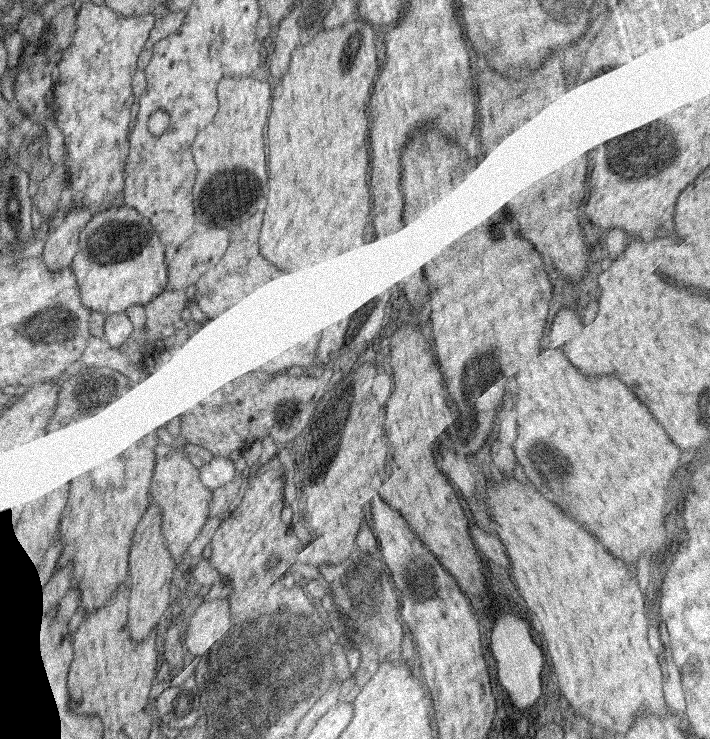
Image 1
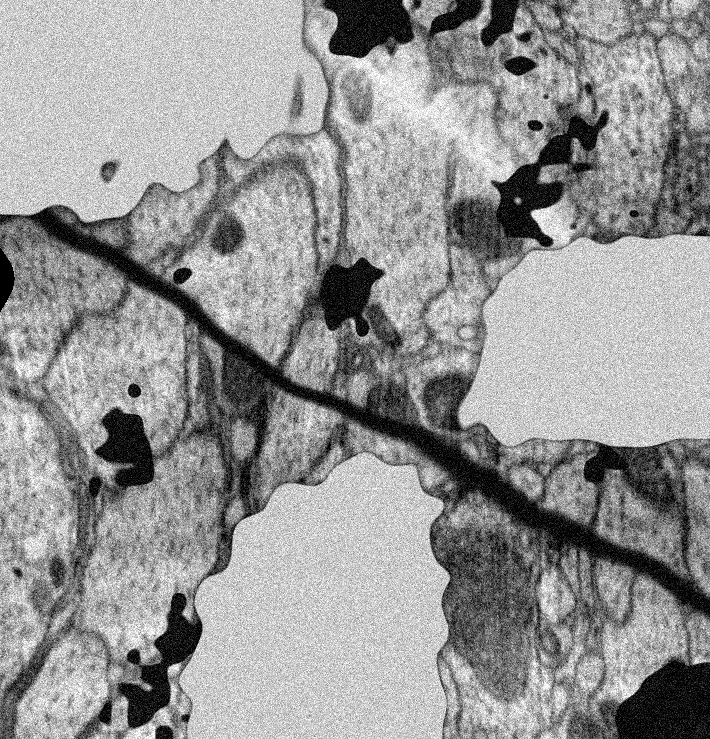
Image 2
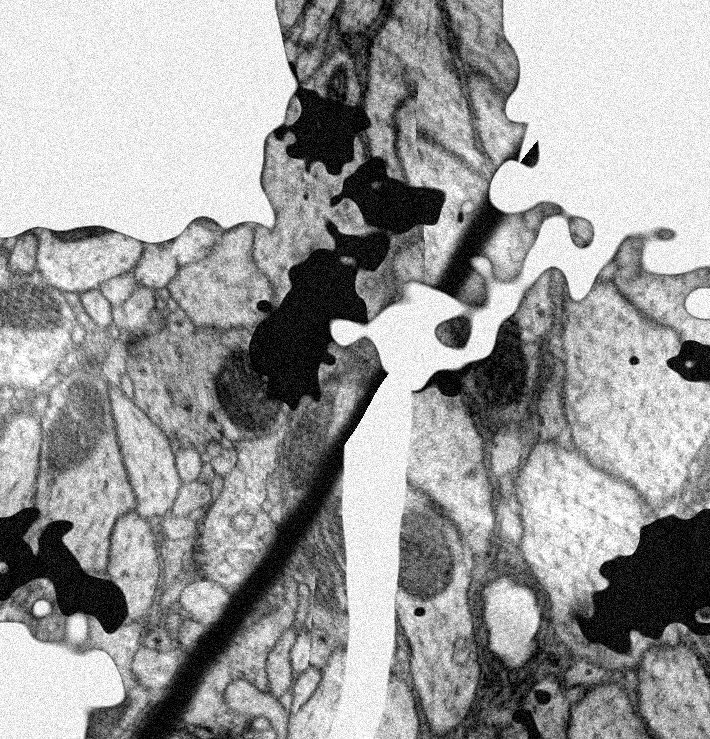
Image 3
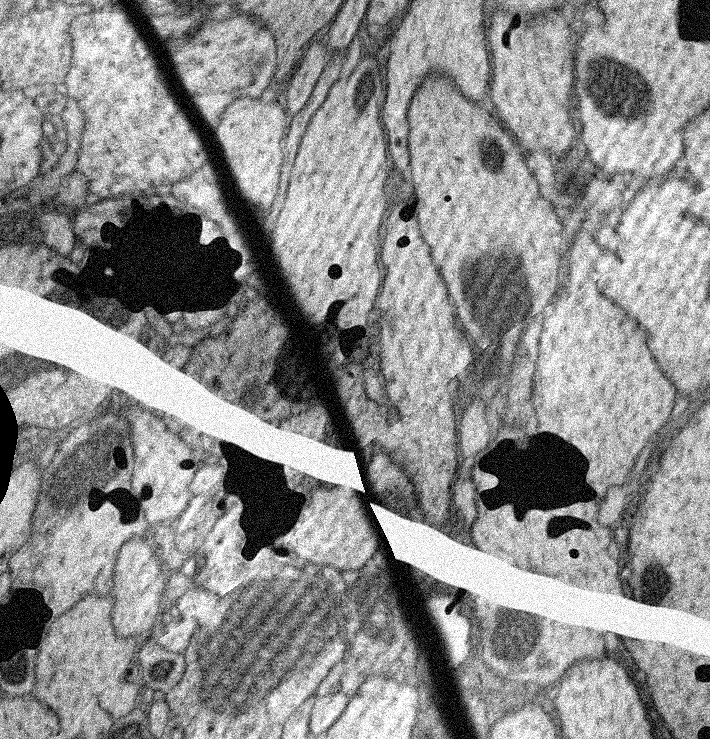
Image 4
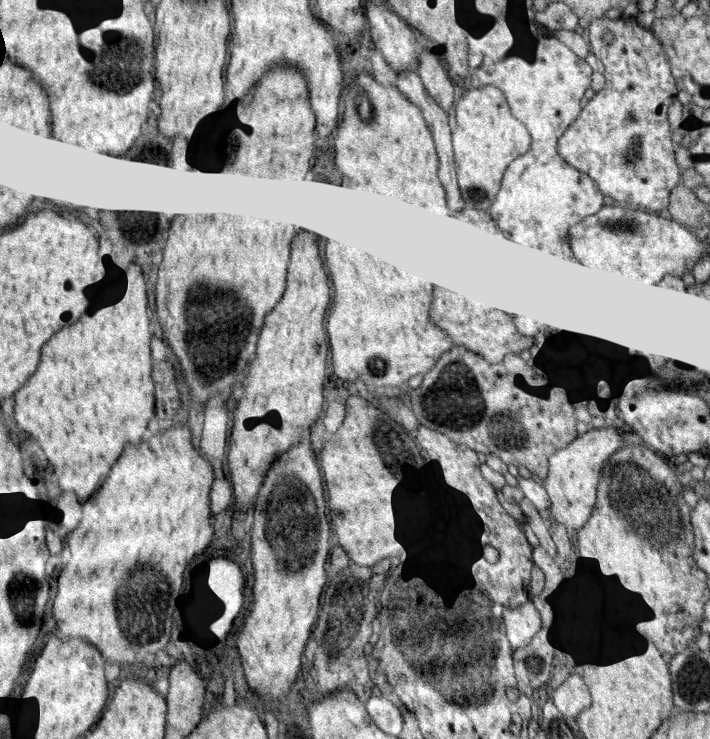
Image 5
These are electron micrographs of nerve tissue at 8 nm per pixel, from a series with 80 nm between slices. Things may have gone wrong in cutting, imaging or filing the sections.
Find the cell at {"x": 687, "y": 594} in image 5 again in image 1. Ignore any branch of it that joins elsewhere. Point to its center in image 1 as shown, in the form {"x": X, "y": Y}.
{"x": 110, "y": 483}

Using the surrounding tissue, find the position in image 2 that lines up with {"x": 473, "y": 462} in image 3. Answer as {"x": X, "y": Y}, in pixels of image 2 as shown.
{"x": 269, "y": 431}

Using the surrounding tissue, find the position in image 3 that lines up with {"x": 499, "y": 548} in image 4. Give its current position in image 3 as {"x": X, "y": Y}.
{"x": 548, "y": 549}

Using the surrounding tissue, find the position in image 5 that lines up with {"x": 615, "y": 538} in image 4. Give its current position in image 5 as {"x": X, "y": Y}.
{"x": 63, "y": 551}

